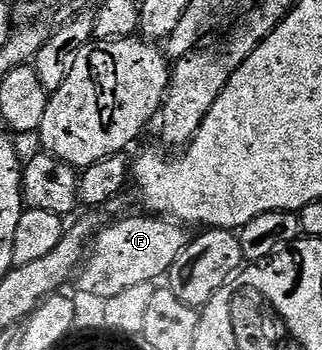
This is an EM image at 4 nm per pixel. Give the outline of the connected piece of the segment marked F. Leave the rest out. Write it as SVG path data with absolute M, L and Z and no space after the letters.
M165 215L145 216L126 217L107 229L99 228L93 234L88 256L76 274L80 292L103 303L130 287L154 283L158 281L157 277L165 278L169 274L172 263L176 263L176 255L188 247L191 230Z

